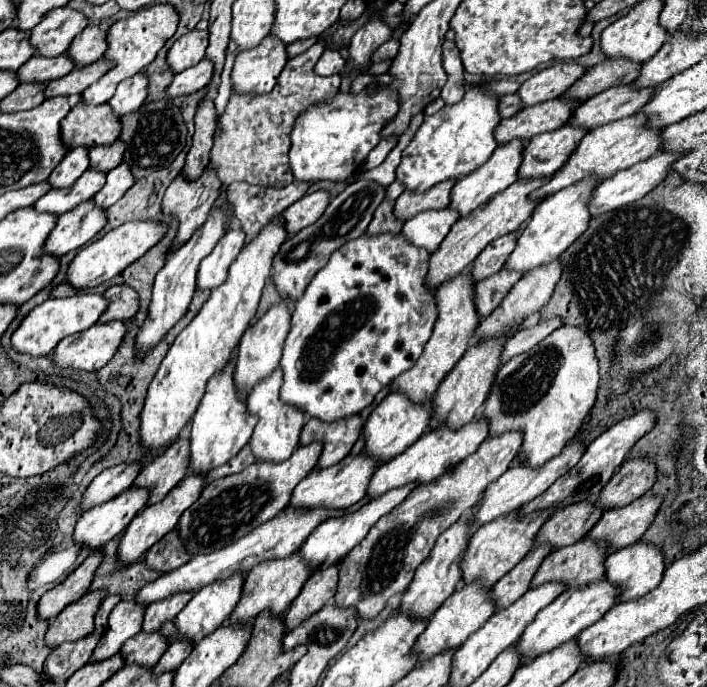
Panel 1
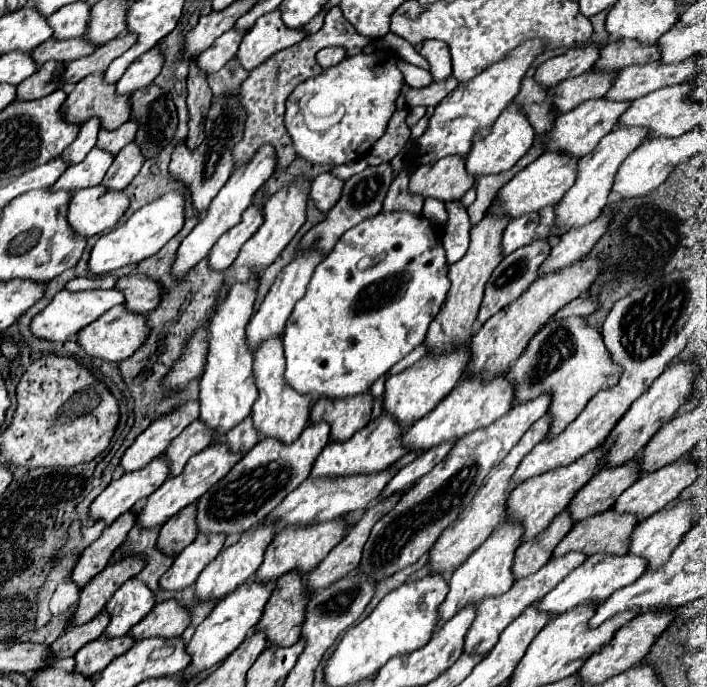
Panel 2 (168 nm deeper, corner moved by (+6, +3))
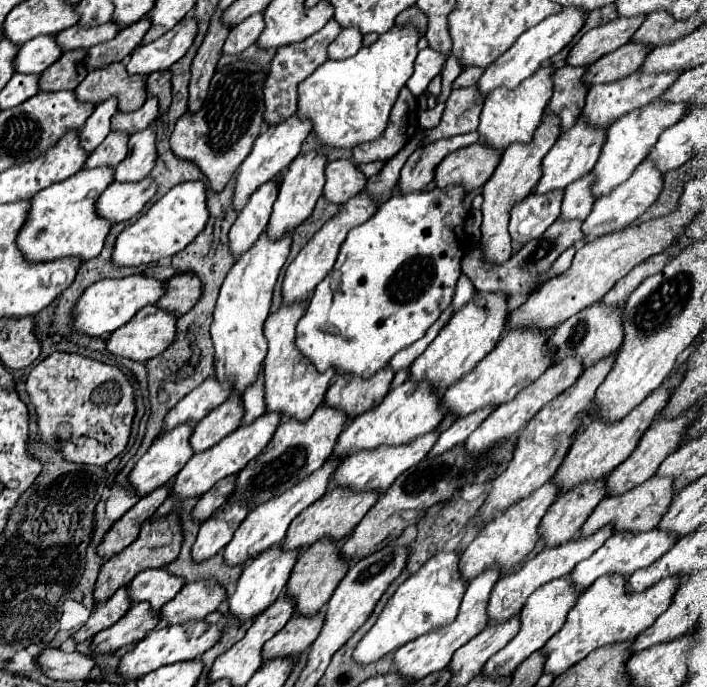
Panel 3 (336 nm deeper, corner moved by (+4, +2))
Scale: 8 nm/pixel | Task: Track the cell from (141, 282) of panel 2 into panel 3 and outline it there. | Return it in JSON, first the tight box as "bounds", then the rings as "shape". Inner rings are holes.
{"bounds":[155,273,201,313],"shape":[[[177,273],[171,279],[167,279],[167,289],[163,297],[155,303],[155,307],[167,311],[167,313],[187,313],[201,295],[201,281],[193,273]]]}

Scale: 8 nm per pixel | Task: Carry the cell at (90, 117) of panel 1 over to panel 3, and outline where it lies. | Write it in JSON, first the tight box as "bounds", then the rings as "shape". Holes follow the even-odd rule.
{"bounds":[75,63,145,113],"shape":[[[111,63],[109,67],[89,71],[89,75],[75,89],[77,101],[99,105],[111,97],[119,103],[119,113],[131,113],[139,109],[145,99],[145,77],[131,77],[123,63]]]}

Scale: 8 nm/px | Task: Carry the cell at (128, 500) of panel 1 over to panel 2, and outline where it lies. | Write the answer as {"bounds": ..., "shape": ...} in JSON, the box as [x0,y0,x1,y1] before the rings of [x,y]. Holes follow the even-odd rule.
{"bounds":[91,454,171,524],"shape":[[[165,454],[143,466],[141,470],[125,472],[113,480],[91,504],[91,516],[113,524],[123,512],[129,512],[139,500],[151,496],[171,474]]]}

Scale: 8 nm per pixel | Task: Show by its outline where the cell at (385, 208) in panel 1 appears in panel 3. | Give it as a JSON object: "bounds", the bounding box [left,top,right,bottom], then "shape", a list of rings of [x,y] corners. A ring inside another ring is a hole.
{"bounds":[397,133,477,195],"shape":[[[465,133],[465,135],[455,135],[449,139],[441,139],[435,143],[429,143],[425,147],[419,147],[403,165],[401,177],[397,183],[397,195],[409,195],[409,193],[419,193],[425,191],[427,185],[433,181],[433,171],[439,165],[439,161],[471,143],[477,141],[477,133]]]}

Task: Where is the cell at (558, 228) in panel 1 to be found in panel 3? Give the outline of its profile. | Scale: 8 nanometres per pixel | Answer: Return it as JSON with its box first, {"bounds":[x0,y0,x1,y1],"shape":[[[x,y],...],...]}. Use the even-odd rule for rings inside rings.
{"bounds":[591,101,685,197],"shape":[[[653,101],[651,105],[635,109],[635,111],[627,113],[625,117],[621,117],[619,121],[615,121],[615,125],[611,125],[611,129],[607,129],[603,151],[601,151],[595,167],[593,167],[593,177],[595,177],[591,183],[593,197],[603,197],[603,195],[611,193],[617,185],[627,181],[631,177],[631,173],[635,171],[635,167],[645,159],[645,155],[657,143],[657,137],[667,127],[681,121],[683,115],[685,115],[683,105],[669,105],[669,103]]]}

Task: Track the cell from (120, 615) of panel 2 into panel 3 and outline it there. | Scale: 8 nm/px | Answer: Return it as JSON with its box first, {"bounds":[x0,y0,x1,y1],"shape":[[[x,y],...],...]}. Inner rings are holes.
{"bounds":[129,569,183,611],"shape":[[[147,569],[141,571],[129,585],[129,601],[131,605],[149,601],[151,611],[159,611],[167,601],[171,601],[183,587],[183,579],[163,571],[163,569]]]}

